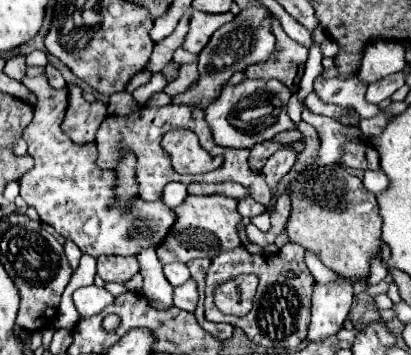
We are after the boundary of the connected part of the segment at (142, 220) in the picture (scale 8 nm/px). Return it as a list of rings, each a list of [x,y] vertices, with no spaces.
[[[44,74],[32,80],[24,78],[24,86],[38,96],[34,118],[24,130],[28,154],[34,158],[34,168],[20,178],[20,196],[28,206],[36,208],[44,224],[50,224],[60,236],[74,240],[84,254],[94,258],[102,254],[136,256],[144,248],[156,248],[176,222],[176,212],[160,200],[134,200],[132,208],[118,208],[114,192],[116,172],[96,168],[96,144],[78,146],[60,128],[64,108],[68,108],[68,88],[54,90]]]

